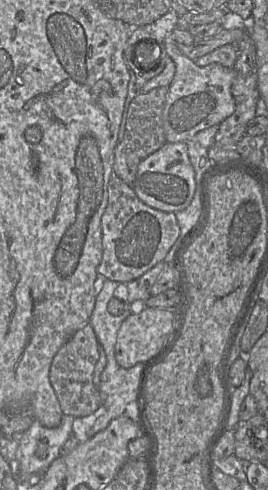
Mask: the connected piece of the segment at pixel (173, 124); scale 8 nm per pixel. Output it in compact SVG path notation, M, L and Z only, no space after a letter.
M171 37L165 39L164 45L167 55L175 63L175 74L168 86L162 125L167 142L185 142L199 131L219 125L234 112L235 102L231 85L235 71L218 63L197 66L193 60L179 52L176 42Z

